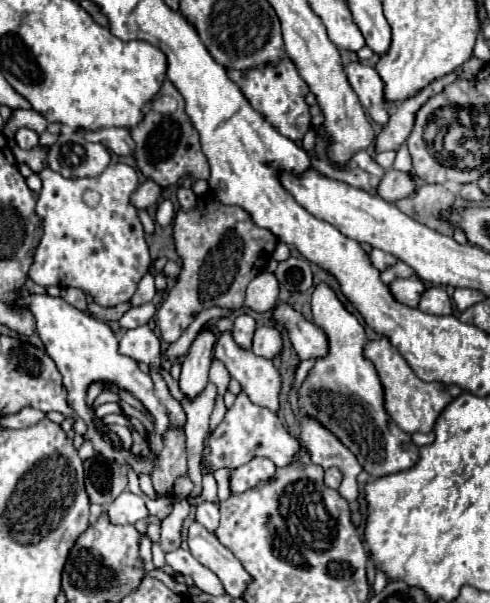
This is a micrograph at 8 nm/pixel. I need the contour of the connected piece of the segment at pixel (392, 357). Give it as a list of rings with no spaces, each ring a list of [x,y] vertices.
[[[385,336],[379,338],[379,340],[367,342],[365,348],[363,348],[363,356],[367,360],[371,360],[377,368],[377,374],[379,374],[379,380],[381,380],[381,386],[383,386],[383,398],[385,398],[387,414],[407,434],[431,432],[437,416],[441,414],[441,410],[461,394],[459,386],[419,380],[415,376],[415,372],[409,368],[409,364],[403,360],[403,356],[397,354],[395,346]]]

